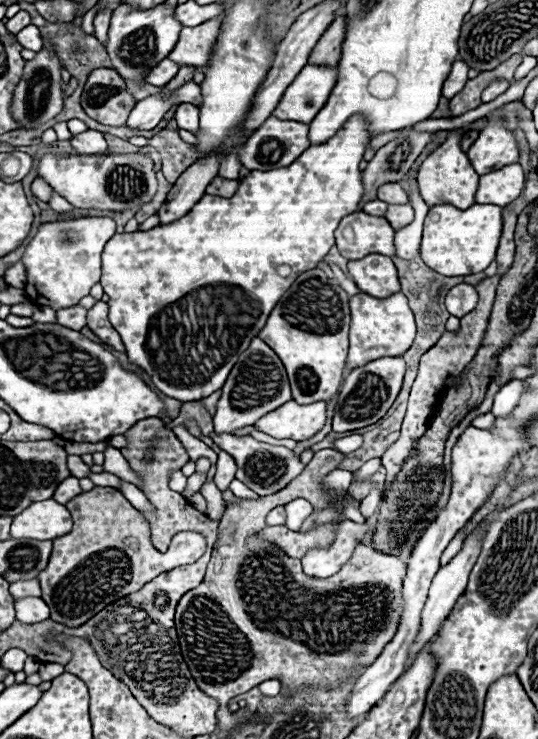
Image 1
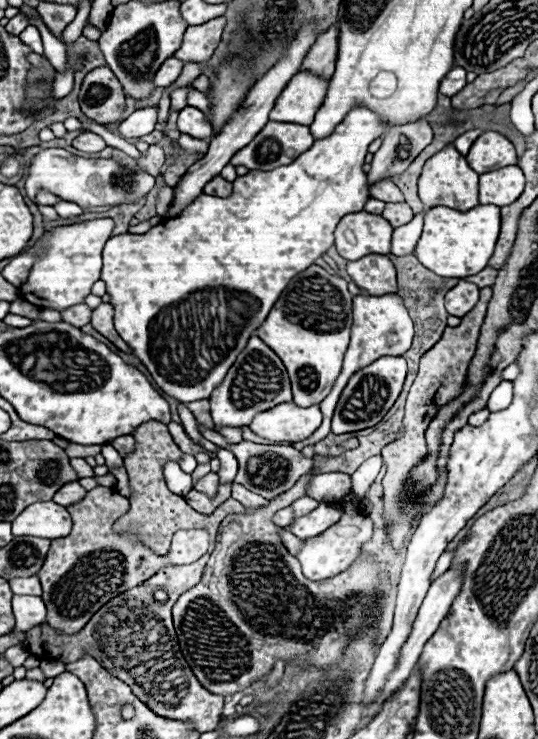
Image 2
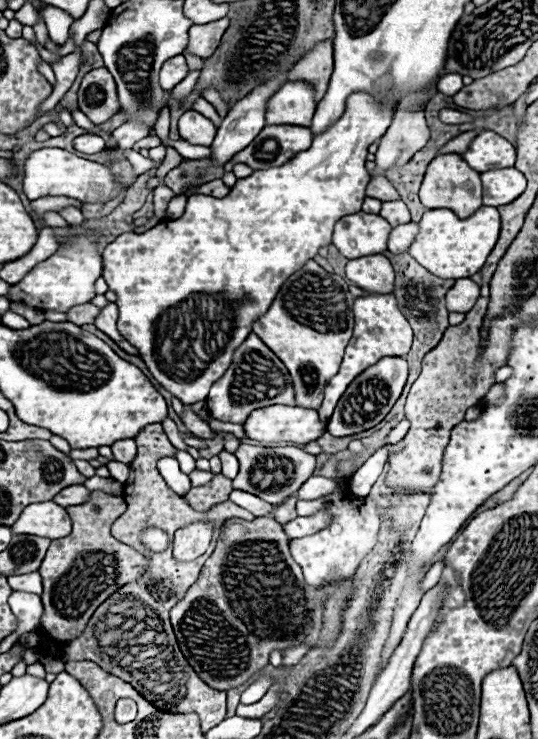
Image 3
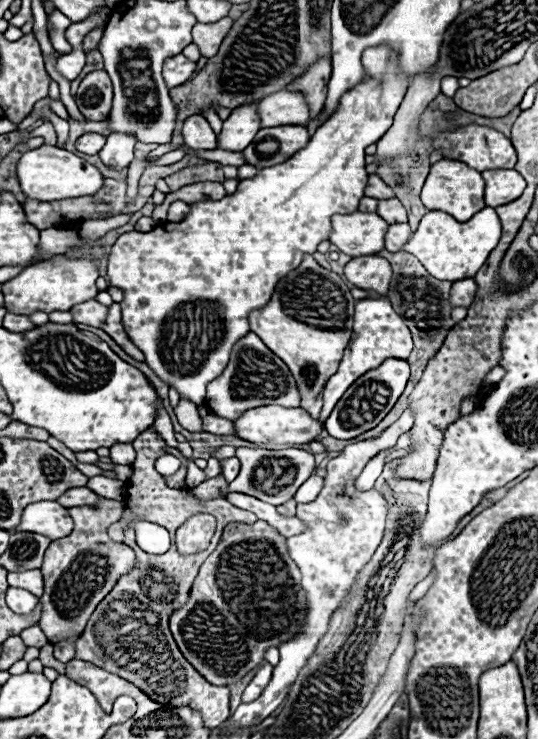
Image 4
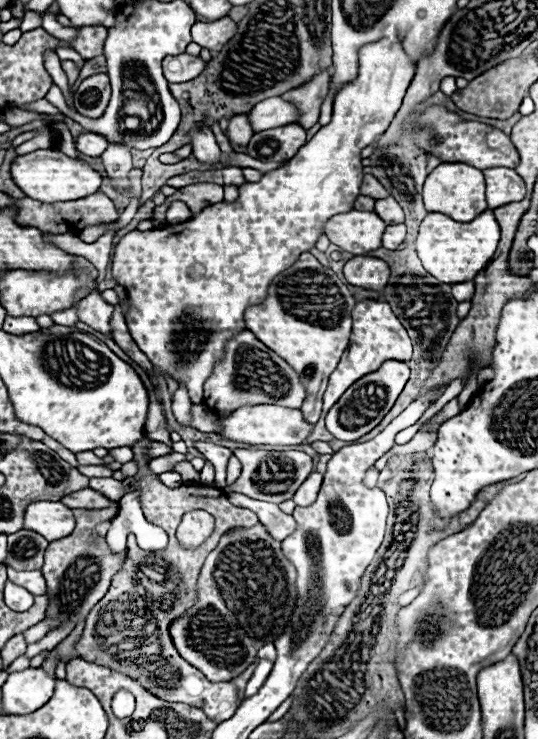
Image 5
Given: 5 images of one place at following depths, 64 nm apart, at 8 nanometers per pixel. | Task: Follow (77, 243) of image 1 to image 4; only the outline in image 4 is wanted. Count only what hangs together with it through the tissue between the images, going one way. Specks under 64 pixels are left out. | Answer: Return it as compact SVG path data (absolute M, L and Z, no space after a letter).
M64 254L50 262L40 262L24 268L16 278L2 284L4 306L12 314L34 314L34 312L54 312L54 310L70 310L72 306L86 302L98 294L96 278L98 268L94 260L70 260Z

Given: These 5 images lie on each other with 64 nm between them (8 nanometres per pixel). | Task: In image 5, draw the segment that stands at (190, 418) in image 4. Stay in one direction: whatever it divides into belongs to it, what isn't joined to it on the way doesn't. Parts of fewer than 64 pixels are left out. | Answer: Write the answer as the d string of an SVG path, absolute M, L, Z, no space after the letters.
M180 384L174 398L172 398L172 410L174 410L174 416L180 424L188 426L188 420L190 420L190 400L188 400L188 392L186 388Z

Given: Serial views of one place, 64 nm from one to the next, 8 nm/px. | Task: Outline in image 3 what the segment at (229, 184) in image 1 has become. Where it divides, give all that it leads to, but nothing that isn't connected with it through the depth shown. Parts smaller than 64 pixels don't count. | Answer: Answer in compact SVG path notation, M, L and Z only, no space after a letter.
M212 180L212 182L206 182L206 184L200 184L196 188L192 188L192 196L194 194L204 194L204 196L214 196L214 198L222 198L230 192L230 188L222 182L222 180Z

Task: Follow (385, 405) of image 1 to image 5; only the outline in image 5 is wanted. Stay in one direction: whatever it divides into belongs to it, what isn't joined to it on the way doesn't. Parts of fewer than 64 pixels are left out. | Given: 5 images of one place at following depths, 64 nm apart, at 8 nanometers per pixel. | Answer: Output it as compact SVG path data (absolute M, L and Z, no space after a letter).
M388 360L376 372L366 374L364 378L354 382L342 394L342 398L328 410L328 414L326 414L326 428L328 428L328 432L334 434L334 438L346 440L346 442L358 440L364 434L368 434L372 428L376 428L380 424L380 420L394 406L398 394L402 392L404 384L408 382L408 376L410 376L410 368L408 368L406 362Z

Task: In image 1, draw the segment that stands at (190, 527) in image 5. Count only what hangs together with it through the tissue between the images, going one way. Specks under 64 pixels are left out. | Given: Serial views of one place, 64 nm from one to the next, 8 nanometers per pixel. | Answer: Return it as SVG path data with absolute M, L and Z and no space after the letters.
M94 486L90 492L82 492L78 498L70 500L66 508L72 514L74 528L70 534L52 540L54 546L48 566L42 570L42 574L38 574L38 580L42 586L42 600L50 606L50 620L64 624L68 628L78 628L86 624L94 614L98 614L98 610L102 610L110 602L126 594L132 594L134 590L140 590L146 582L154 580L158 574L166 570L196 562L206 552L206 538L200 532L178 532L172 538L168 552L154 550L154 546L150 544L148 522L116 488Z

